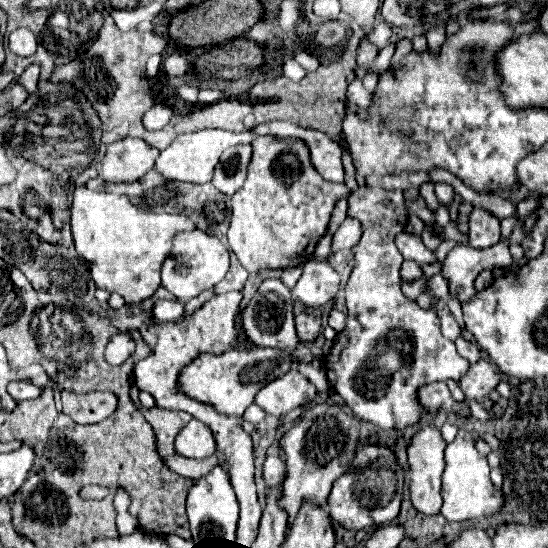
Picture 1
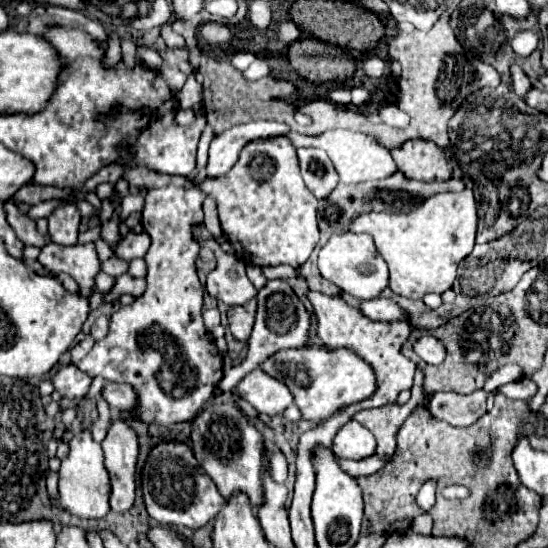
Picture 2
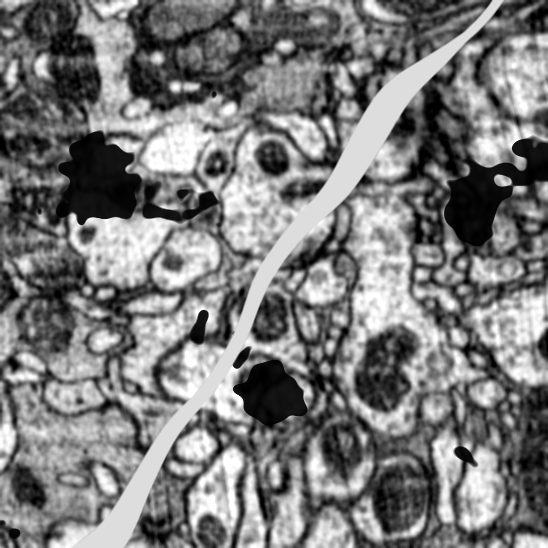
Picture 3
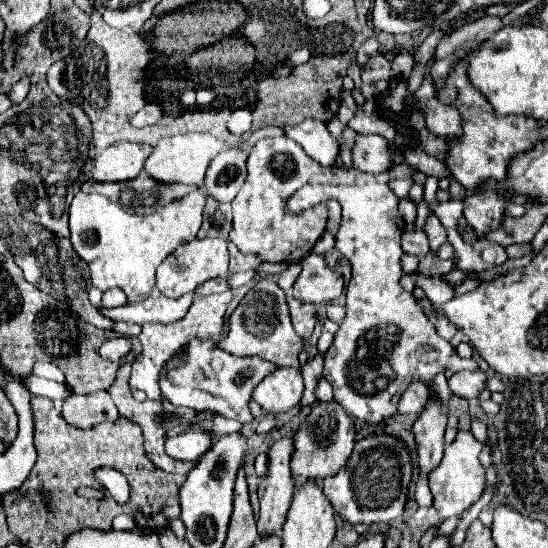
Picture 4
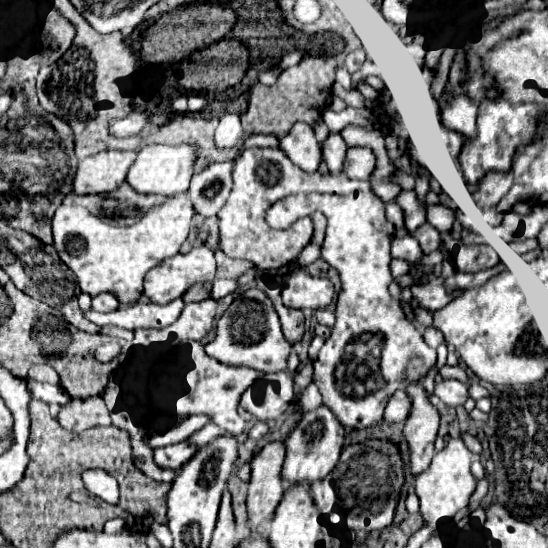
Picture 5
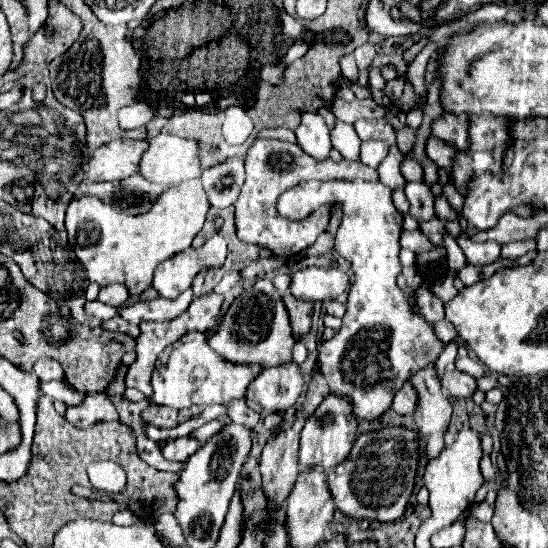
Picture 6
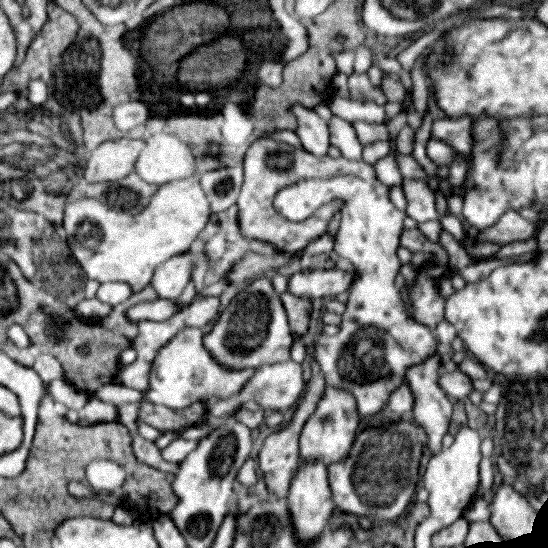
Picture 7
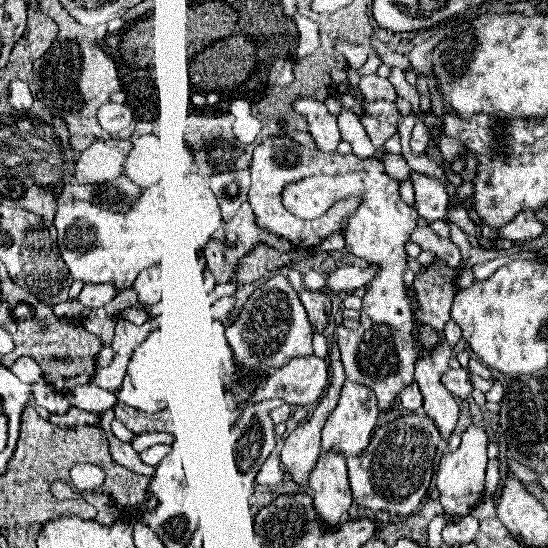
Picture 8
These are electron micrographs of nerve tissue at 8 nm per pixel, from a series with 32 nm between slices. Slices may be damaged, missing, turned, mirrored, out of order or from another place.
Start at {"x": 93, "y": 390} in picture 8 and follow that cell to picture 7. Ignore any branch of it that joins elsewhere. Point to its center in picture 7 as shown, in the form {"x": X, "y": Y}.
{"x": 110, "y": 394}

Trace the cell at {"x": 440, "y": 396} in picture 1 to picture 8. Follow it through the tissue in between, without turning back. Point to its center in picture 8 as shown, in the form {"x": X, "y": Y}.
{"x": 411, "y": 399}

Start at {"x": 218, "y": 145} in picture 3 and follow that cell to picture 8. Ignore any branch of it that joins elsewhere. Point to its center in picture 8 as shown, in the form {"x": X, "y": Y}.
{"x": 231, "y": 190}

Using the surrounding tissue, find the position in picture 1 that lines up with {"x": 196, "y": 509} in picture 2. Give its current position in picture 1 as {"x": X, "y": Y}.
{"x": 351, "y": 509}

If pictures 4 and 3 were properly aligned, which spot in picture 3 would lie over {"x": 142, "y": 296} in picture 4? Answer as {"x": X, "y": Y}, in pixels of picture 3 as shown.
{"x": 133, "y": 289}

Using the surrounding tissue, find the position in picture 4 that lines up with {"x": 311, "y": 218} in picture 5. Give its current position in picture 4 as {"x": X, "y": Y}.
{"x": 326, "y": 207}

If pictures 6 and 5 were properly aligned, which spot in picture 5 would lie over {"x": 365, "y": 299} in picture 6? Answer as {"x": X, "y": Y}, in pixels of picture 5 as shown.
{"x": 355, "y": 306}

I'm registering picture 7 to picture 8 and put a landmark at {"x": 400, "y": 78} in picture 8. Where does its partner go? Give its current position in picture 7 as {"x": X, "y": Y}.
{"x": 387, "y": 80}

